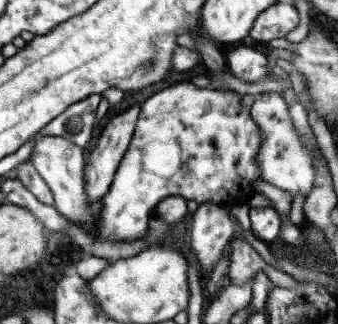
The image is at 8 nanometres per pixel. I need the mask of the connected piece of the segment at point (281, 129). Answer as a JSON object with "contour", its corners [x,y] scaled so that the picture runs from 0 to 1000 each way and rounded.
{"contour":[[[781,284],[751,296],[751,315],[737,336],[740,367],[763,386],[778,432],[757,485],[757,509],[769,522],[775,556],[855,596],[861,617],[873,599],[911,602],[929,525],[923,525],[920,469],[893,454],[891,429],[873,407],[852,358],[849,327],[822,287]]]}

